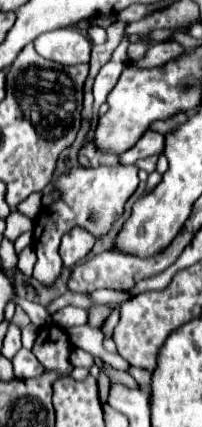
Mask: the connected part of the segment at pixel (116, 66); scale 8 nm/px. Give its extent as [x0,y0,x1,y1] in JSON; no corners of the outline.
[94,35,130,109]

